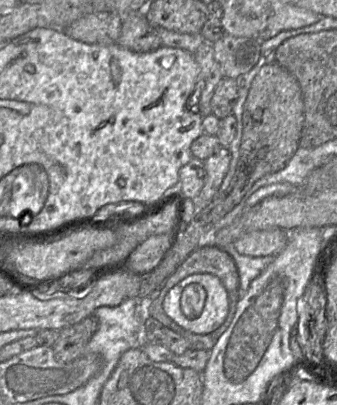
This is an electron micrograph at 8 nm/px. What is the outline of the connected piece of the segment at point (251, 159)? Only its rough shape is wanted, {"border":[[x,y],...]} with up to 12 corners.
{"border":[[278,63],[253,79],[236,173],[198,210],[138,299],[161,289],[198,240],[297,149],[304,104]]}

